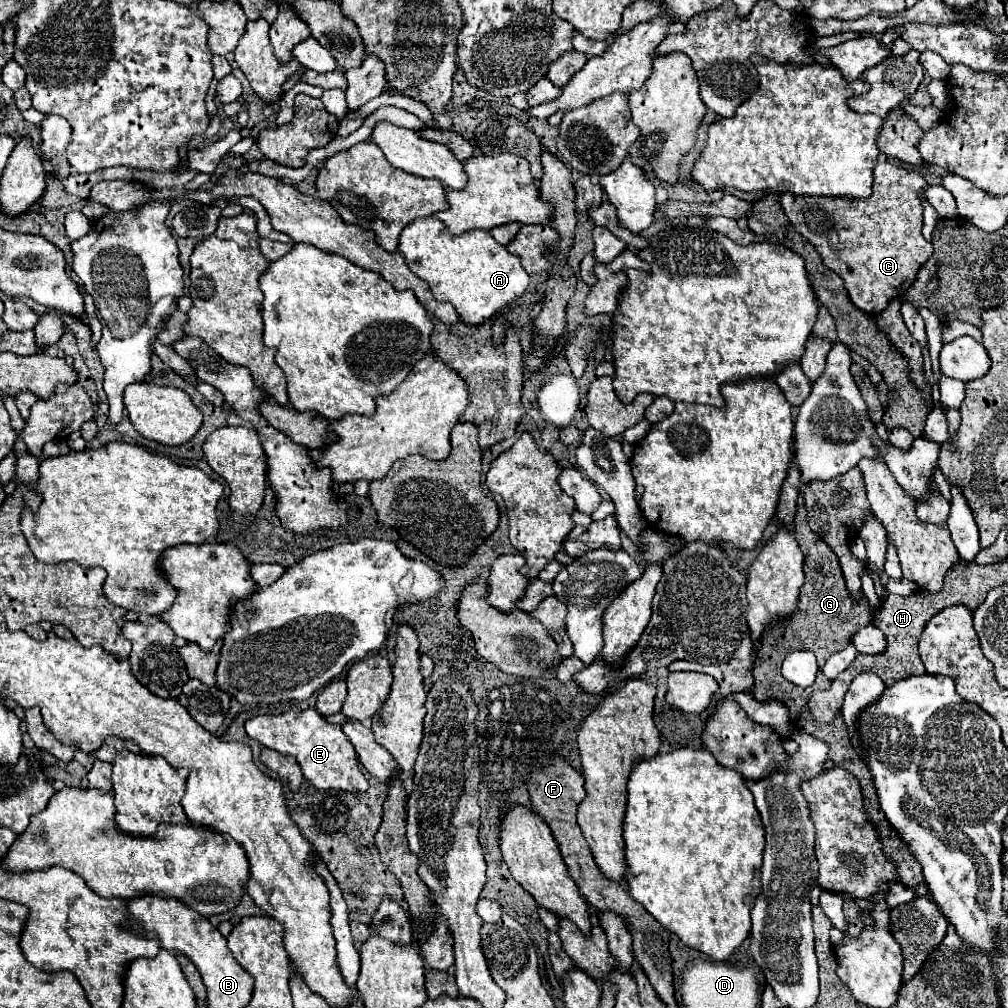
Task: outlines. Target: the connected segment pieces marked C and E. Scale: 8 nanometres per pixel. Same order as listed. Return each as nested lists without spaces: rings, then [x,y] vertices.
[[[880,161],[874,167],[872,195],[866,199],[808,197],[780,193],[780,205],[792,227],[806,237],[822,257],[822,263],[844,279],[850,301],[868,315],[878,315],[894,299],[902,297],[930,255],[932,245],[922,237],[922,193],[926,181],[900,165]]]
[[[316,709],[306,711],[288,711],[282,715],[262,715],[246,721],[246,733],[250,739],[260,741],[264,747],[274,749],[278,753],[294,755],[304,777],[316,787],[316,789],[342,789],[350,793],[364,793],[368,789],[368,781],[358,765],[358,755],[348,741],[348,737],[342,733],[340,725],[328,723]]]

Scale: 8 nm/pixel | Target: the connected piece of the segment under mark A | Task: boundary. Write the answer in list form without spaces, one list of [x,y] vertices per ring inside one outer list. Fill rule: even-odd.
[[[434,215],[412,221],[400,235],[398,251],[402,251],[406,265],[412,269],[412,273],[416,273],[420,279],[424,279],[430,285],[432,295],[438,301],[452,303],[460,321],[466,325],[482,325],[484,321],[494,317],[502,307],[506,307],[510,301],[518,299],[528,287],[528,273],[520,265],[520,259],[508,253],[504,245],[496,243],[488,231],[476,229],[464,235],[452,235],[444,227],[444,223],[440,223]]]

